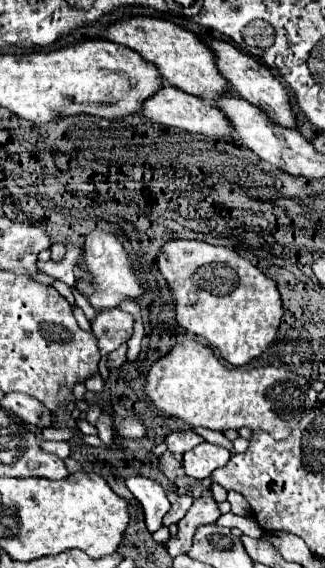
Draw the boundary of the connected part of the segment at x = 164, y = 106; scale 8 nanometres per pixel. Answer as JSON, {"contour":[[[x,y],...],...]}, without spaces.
{"contour":[[[169,84],[161,86],[153,96],[149,96],[143,104],[141,104],[141,112],[139,116],[159,122],[163,126],[175,126],[187,132],[199,132],[199,134],[207,134],[207,136],[231,136],[231,126],[225,120],[225,116],[211,104],[211,100],[203,100],[197,98],[193,94],[187,94],[179,88],[173,88]]]}

